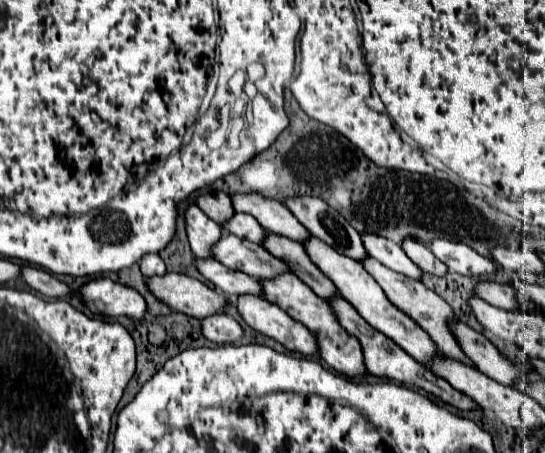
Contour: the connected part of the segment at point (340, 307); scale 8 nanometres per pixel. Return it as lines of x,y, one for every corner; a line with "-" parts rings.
329,300
333,304
333,310
337,310
337,318
341,320
341,326
347,330
347,332
353,332
353,336
357,336
361,340
361,346
363,346
363,354
365,354
365,366
367,370
373,374
373,376
385,376
389,380
395,380
399,384
407,384
407,386
415,386
415,388
423,388
425,392
441,398
445,404
451,404
459,410
477,410
479,406
469,398
465,396
463,392
455,390
451,384
445,384
443,378
435,376
433,372
429,372
429,368
425,368
423,364
417,364
403,348
399,348
391,338
383,336
379,330
371,328
363,318
361,314
347,302
347,300

